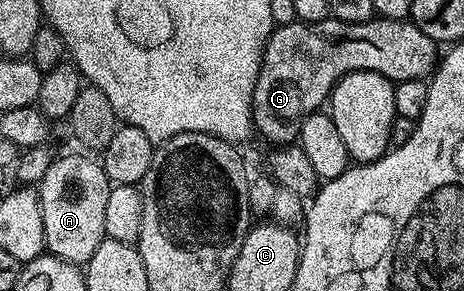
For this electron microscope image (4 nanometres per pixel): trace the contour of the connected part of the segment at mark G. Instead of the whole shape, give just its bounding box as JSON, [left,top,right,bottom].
[251,18,437,146]

